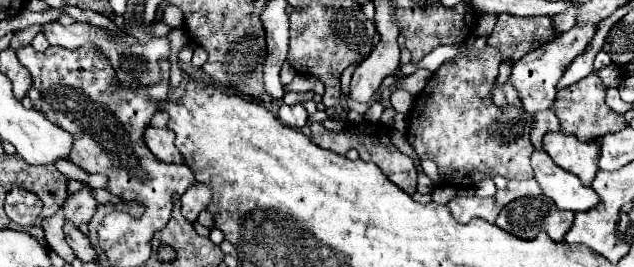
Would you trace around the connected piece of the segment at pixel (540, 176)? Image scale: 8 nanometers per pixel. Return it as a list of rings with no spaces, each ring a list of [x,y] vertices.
[[[545,149],[533,151],[531,165],[535,169],[535,179],[539,181],[543,193],[551,197],[559,209],[589,211],[601,203],[593,187],[583,185],[579,177],[555,165]]]

